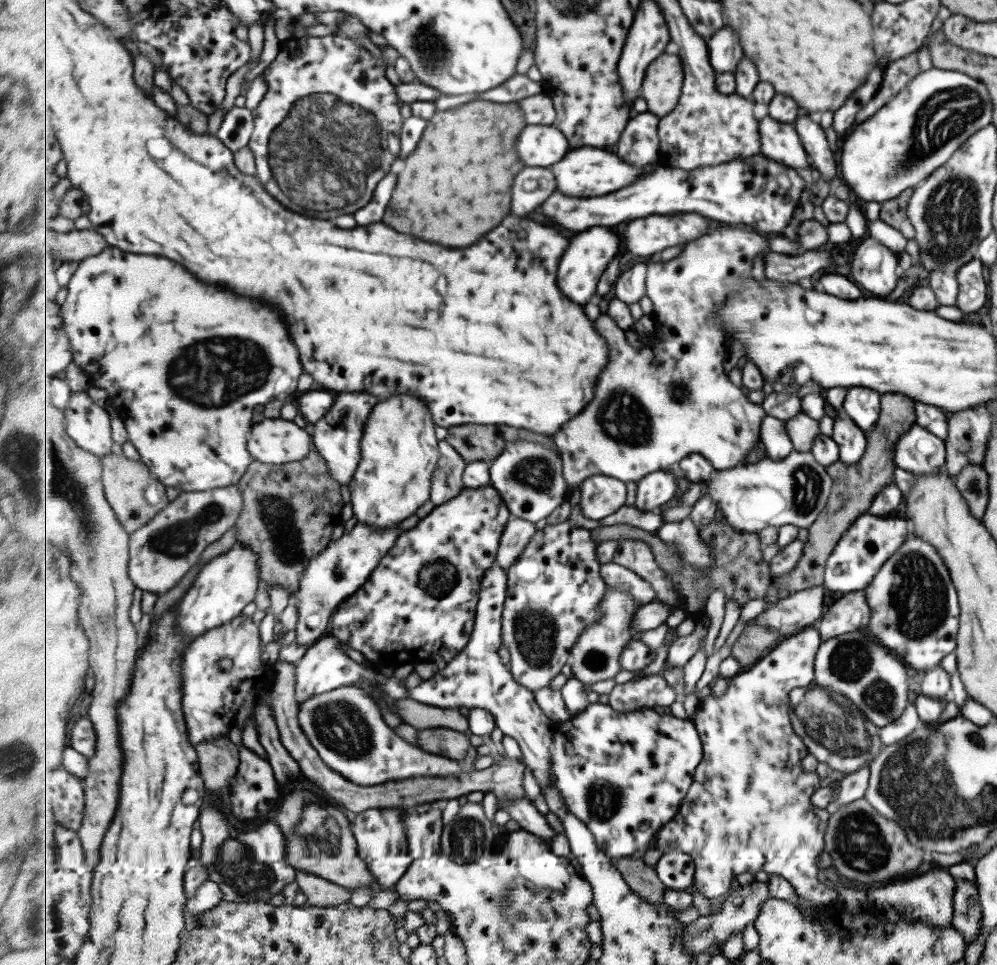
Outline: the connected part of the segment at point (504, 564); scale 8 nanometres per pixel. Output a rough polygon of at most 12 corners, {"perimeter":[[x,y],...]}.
{"perimeter":[[511,513],[496,564],[508,571],[537,531]]}

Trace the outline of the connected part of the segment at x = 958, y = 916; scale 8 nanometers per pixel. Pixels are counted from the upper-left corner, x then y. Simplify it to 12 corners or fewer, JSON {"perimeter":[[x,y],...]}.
{"perimeter":[[954,878],[951,927],[969,945],[981,932],[975,884]]}

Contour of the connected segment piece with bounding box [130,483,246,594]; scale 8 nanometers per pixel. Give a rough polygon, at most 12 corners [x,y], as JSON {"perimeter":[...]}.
{"perimeter":[[237,483],[183,491],[130,534],[130,577],[164,593],[238,524]]}

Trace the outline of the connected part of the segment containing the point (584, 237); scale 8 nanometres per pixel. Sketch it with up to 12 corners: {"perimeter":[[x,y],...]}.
{"perimeter":[[595,226],[577,234],[558,268],[559,286],[579,304],[598,282],[623,238]]}

